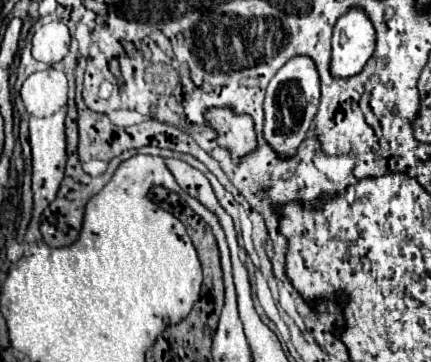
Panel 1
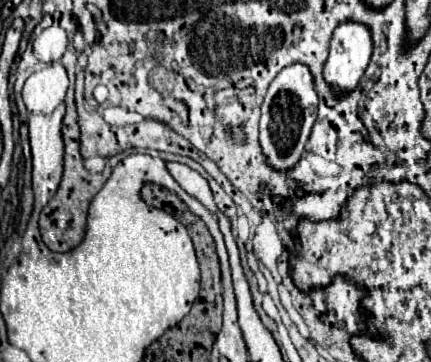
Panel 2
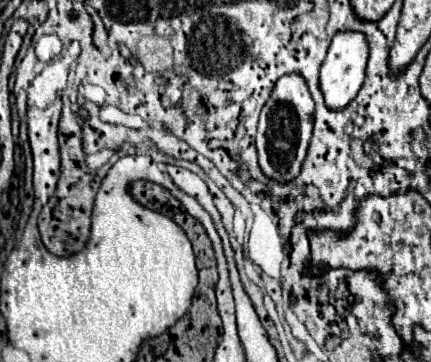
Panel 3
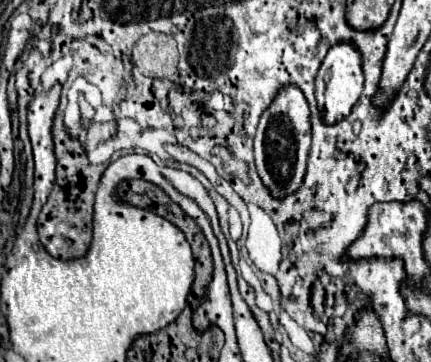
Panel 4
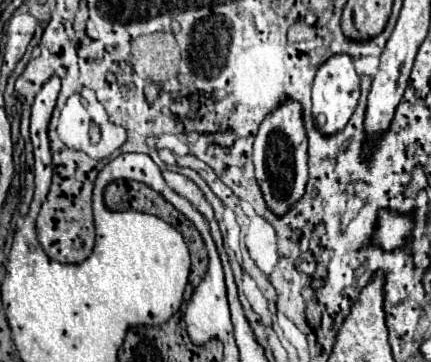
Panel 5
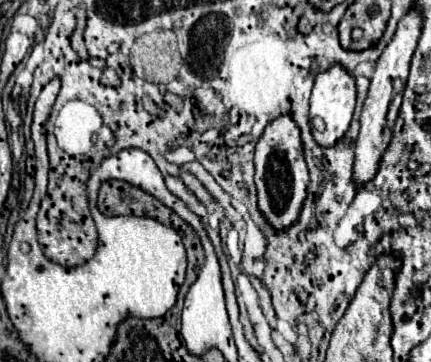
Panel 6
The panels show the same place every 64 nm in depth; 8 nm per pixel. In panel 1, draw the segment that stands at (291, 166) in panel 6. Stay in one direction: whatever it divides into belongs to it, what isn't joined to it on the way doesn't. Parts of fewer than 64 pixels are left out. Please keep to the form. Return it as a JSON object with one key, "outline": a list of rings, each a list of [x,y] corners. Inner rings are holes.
{"outline":[[[294,56],[270,80],[264,102],[264,138],[280,154],[292,156],[298,144],[308,136],[310,124],[318,112],[320,74],[310,56]]]}

